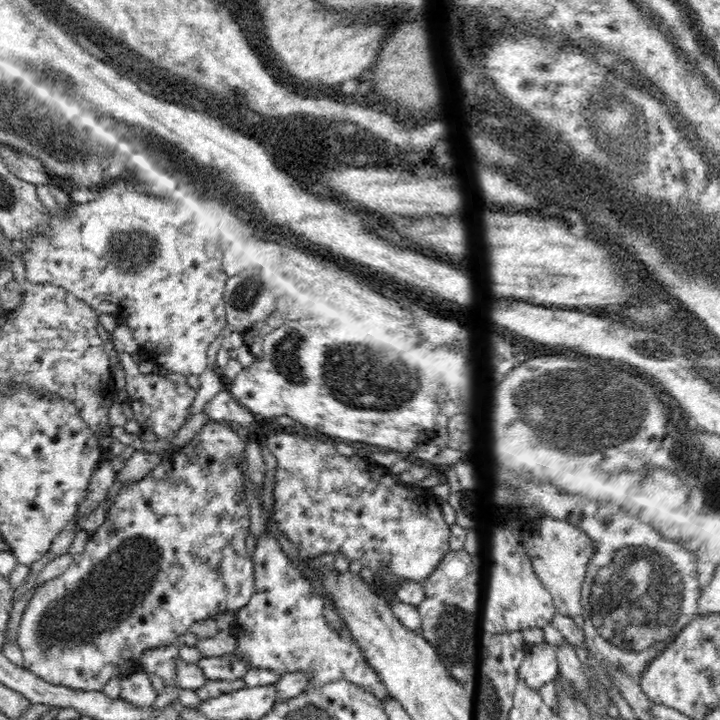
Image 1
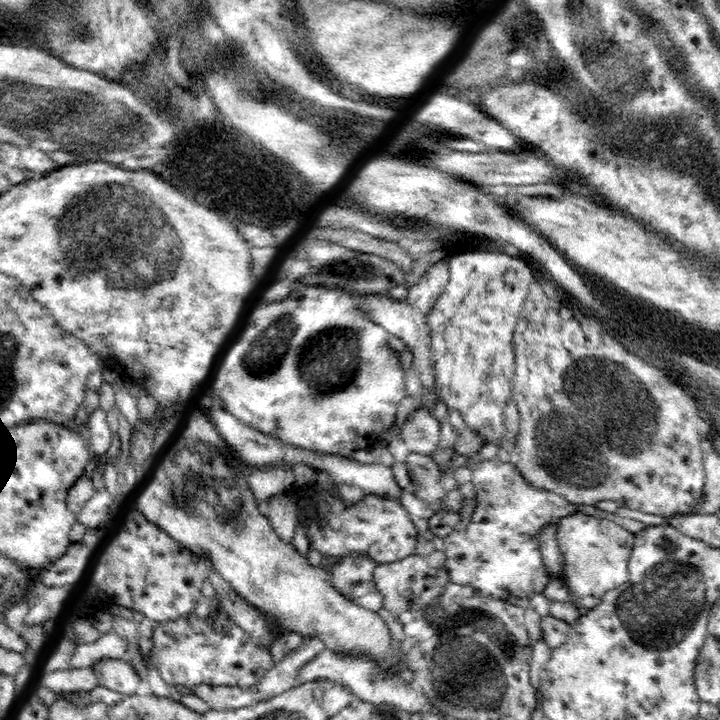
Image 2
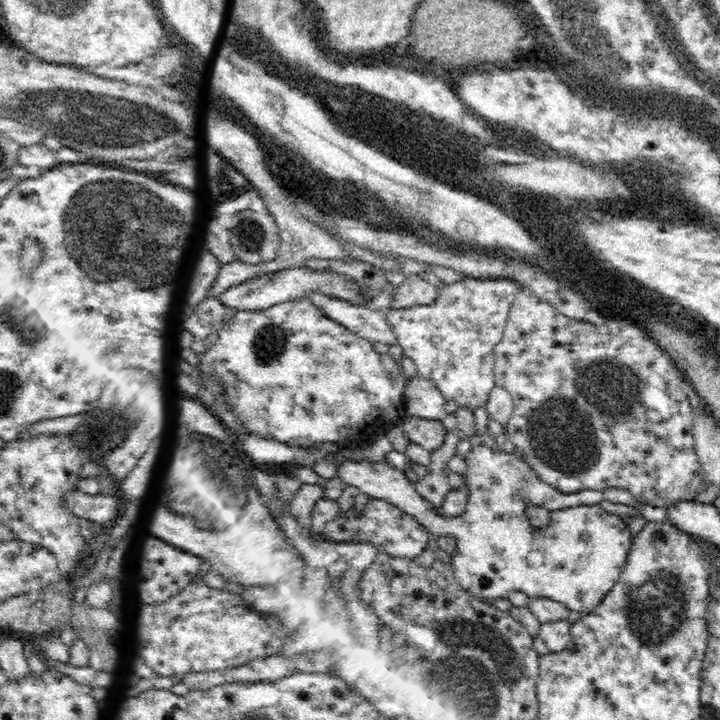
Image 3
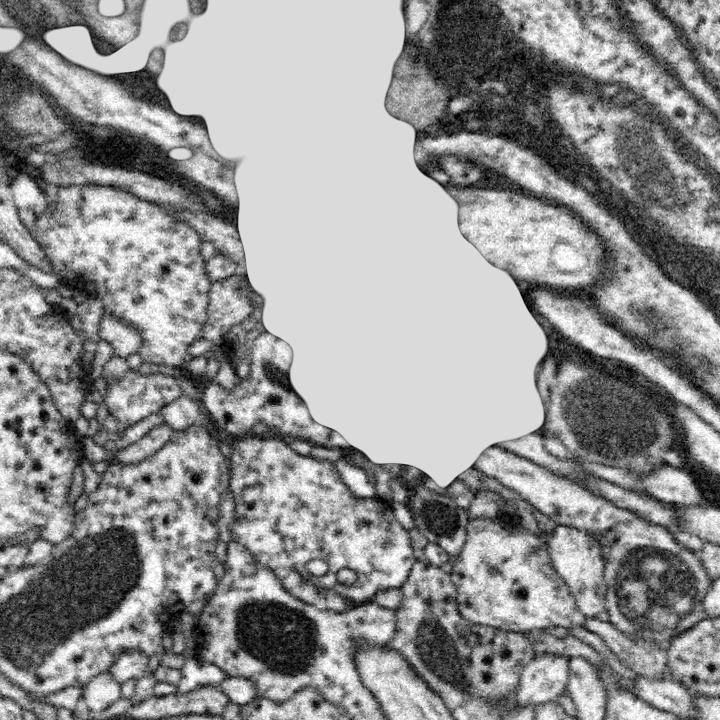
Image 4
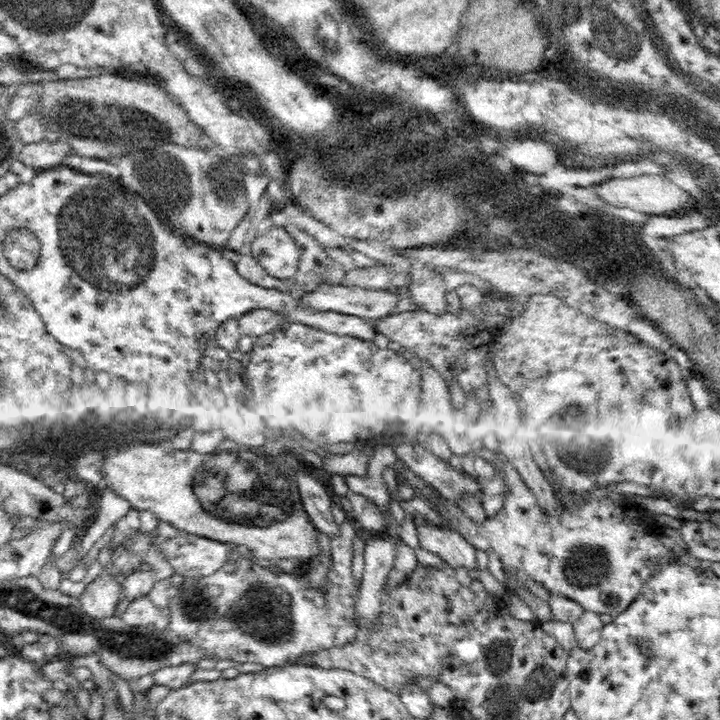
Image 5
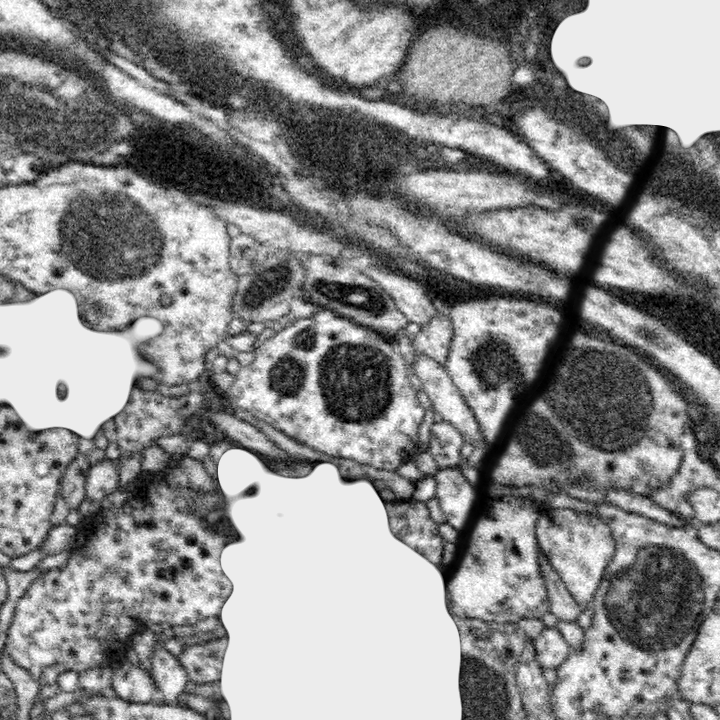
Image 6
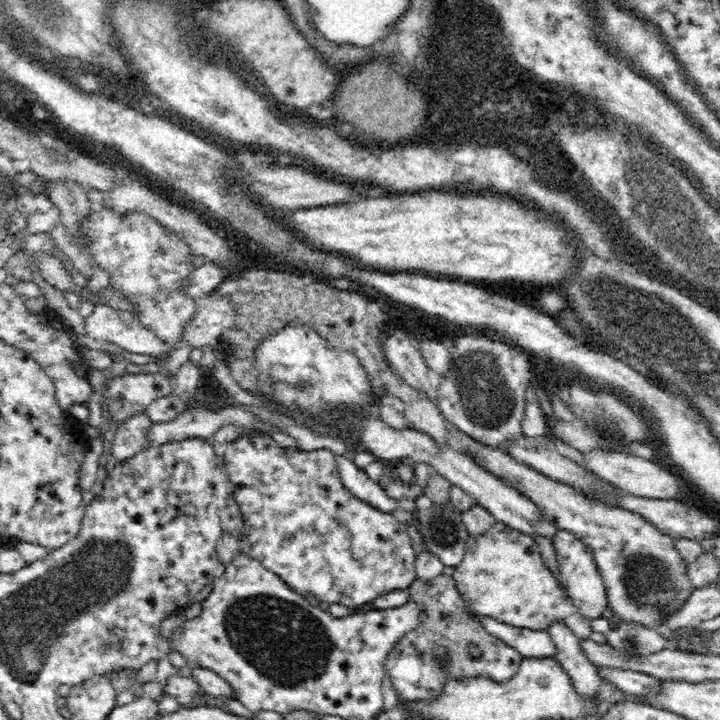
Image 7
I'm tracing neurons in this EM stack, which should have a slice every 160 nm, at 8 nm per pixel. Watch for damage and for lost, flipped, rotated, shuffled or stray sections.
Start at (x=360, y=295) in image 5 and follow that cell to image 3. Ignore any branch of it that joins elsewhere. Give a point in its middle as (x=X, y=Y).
(x=301, y=282)

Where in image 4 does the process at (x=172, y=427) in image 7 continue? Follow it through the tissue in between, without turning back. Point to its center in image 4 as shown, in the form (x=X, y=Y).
(x=136, y=453)

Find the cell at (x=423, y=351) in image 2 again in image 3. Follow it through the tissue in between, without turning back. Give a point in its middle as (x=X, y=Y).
(x=370, y=323)

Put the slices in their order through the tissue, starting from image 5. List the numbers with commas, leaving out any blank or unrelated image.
5, 3, 2, 6, 1, 4, 7

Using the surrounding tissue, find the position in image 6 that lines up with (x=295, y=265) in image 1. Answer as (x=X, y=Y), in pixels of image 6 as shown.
(x=321, y=269)

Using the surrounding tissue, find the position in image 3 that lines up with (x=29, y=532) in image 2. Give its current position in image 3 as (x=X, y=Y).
(x=40, y=524)

